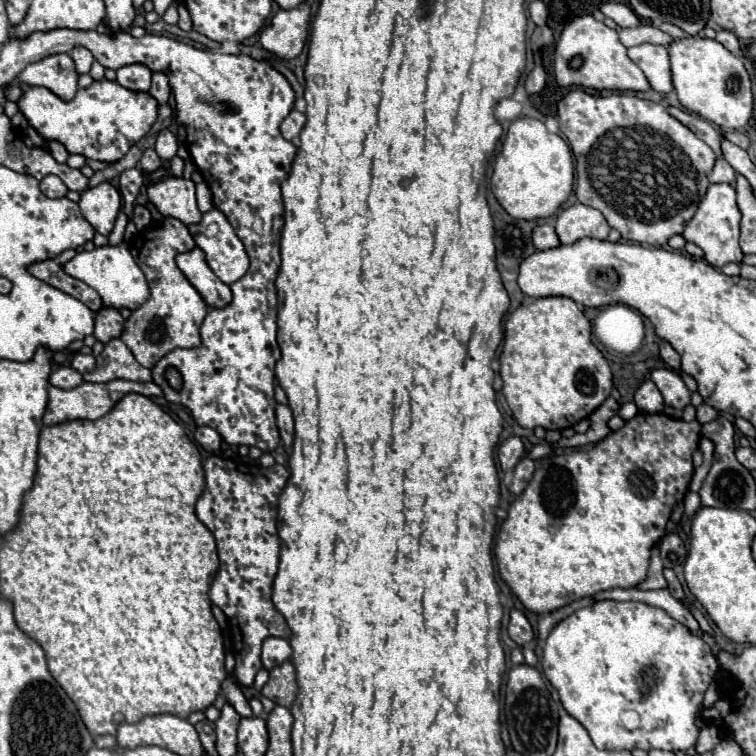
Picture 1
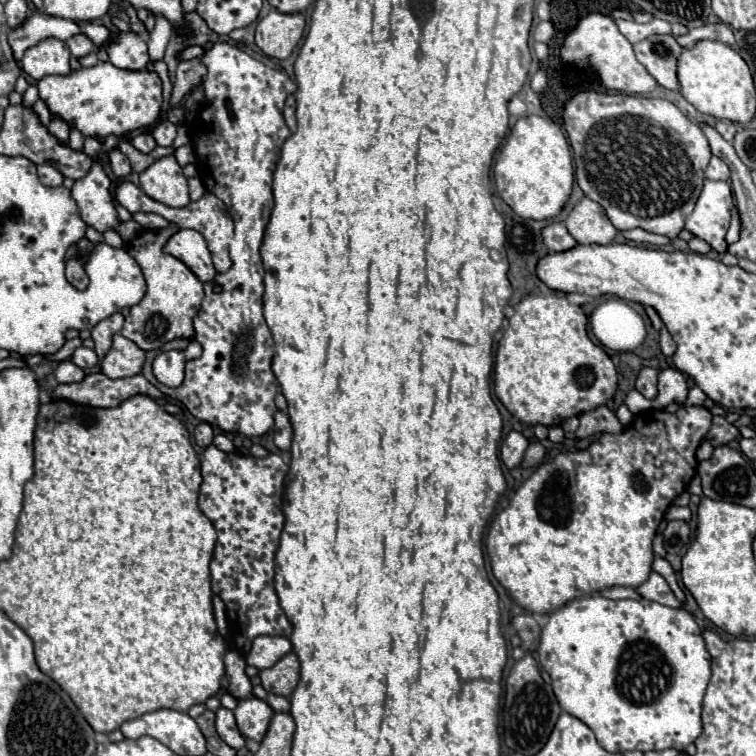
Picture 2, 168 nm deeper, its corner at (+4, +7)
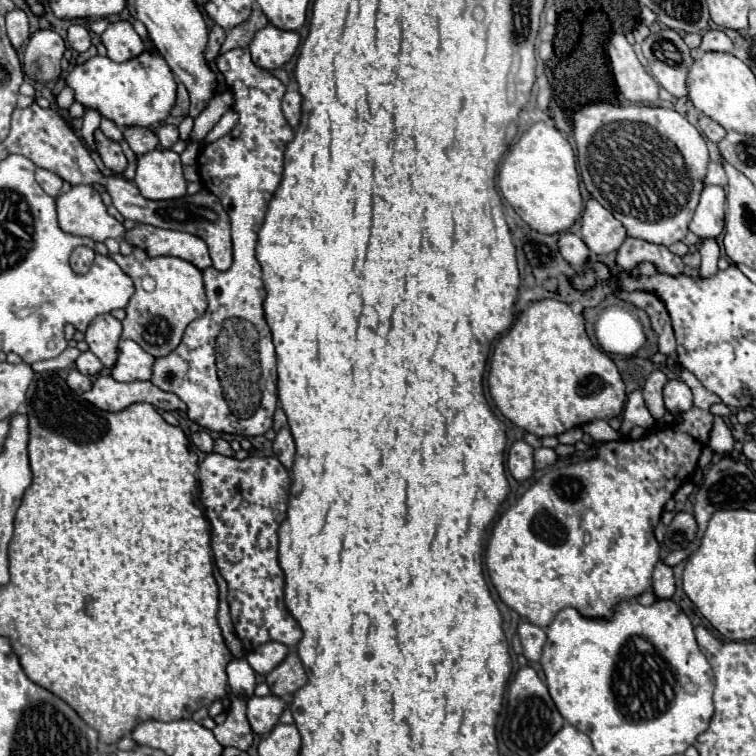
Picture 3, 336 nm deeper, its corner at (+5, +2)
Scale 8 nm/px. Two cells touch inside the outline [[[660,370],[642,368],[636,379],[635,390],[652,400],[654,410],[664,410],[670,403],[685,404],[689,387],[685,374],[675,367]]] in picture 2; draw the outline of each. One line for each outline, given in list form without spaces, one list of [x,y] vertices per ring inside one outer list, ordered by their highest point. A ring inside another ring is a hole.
[[[675,367],[670,369],[661,368],[658,374],[658,394],[652,400],[654,410],[664,410],[670,403],[685,404],[689,387],[686,384],[685,374],[678,371]]]
[[[642,368],[636,379],[635,390],[647,397],[647,399],[655,399],[658,394],[658,374],[659,370],[655,368]]]

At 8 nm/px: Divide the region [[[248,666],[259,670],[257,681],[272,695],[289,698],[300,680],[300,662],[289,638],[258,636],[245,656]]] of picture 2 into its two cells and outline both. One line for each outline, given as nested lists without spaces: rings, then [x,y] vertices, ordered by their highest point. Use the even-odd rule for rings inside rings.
[[[258,636],[245,656],[248,666],[259,671],[274,666],[287,653],[293,652],[289,638],[282,636]]]
[[[294,652],[281,657],[274,666],[259,671],[257,681],[272,695],[289,698],[300,680],[300,662]]]

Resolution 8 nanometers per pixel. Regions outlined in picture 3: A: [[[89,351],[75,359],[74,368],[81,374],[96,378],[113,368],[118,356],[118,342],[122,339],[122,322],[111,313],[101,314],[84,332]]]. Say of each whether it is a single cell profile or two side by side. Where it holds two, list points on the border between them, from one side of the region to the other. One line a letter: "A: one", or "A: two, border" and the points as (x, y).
A: two, border (89, 351), (98, 359), (105, 370)

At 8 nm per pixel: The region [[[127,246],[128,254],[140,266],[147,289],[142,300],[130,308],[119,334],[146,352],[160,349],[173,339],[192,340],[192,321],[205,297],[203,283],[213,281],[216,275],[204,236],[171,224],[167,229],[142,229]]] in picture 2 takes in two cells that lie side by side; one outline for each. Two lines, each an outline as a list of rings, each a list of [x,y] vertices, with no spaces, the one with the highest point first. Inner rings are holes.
[[[173,224],[167,229],[142,229],[127,244],[127,252],[140,266],[147,289],[142,300],[130,308],[130,314],[125,317],[119,334],[134,341],[146,352],[160,349],[173,339],[192,340],[194,335],[192,321],[205,297],[203,282],[180,259],[163,251],[165,243],[176,231],[179,231],[179,227]]]
[[[179,228],[165,243],[163,251],[180,259],[203,283],[213,281],[216,268],[206,240],[198,231]]]

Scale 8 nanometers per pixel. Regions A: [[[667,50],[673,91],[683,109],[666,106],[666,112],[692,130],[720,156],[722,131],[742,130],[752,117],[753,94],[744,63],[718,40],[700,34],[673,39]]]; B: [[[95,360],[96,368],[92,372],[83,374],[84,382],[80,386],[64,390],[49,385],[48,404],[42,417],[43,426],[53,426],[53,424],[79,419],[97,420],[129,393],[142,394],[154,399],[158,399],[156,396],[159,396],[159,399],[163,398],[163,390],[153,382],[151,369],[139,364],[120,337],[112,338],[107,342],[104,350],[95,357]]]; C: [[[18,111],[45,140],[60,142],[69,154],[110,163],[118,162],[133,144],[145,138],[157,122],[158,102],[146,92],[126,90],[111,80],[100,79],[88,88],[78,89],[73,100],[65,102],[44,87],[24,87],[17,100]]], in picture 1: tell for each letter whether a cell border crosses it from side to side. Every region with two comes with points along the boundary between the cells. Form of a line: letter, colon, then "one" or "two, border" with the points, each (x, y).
A: two, border (683, 109), (700, 115), (722, 130)
B: two, border (152, 381), (141, 382), (114, 378), (103, 382), (84, 382)
C: one

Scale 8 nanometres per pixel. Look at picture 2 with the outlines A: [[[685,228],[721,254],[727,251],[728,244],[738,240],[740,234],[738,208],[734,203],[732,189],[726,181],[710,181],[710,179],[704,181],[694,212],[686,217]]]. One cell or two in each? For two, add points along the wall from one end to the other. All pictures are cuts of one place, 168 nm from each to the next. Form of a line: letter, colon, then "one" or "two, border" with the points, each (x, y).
A: two, border (735, 206), (731, 210), (729, 225), (723, 237), (727, 244)

